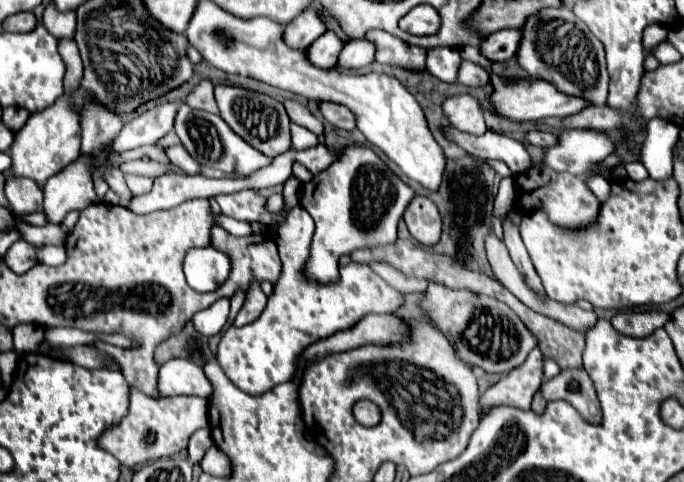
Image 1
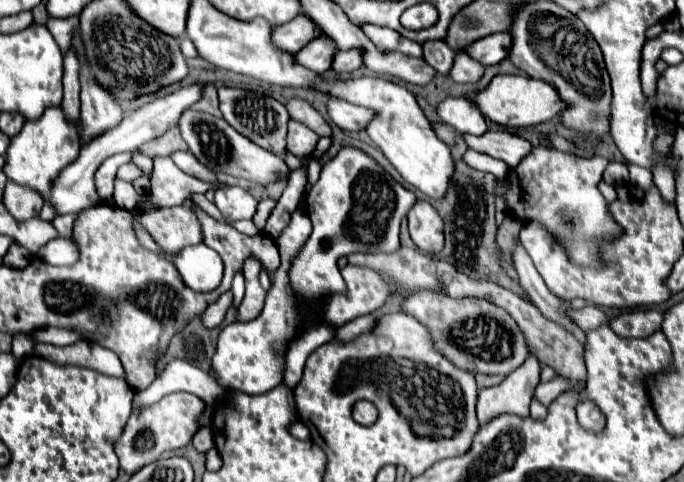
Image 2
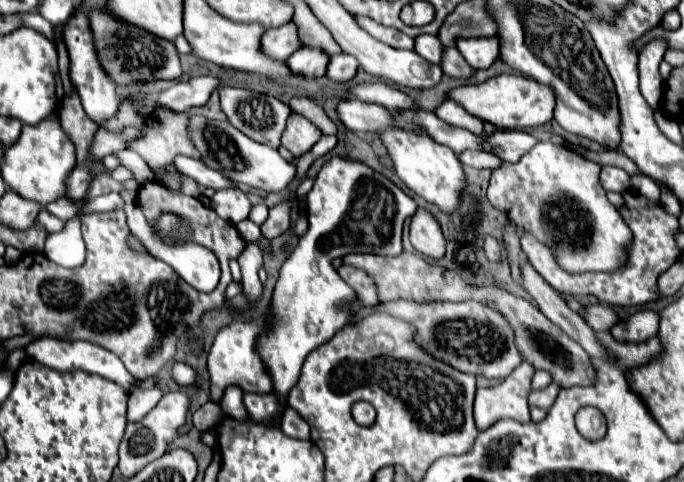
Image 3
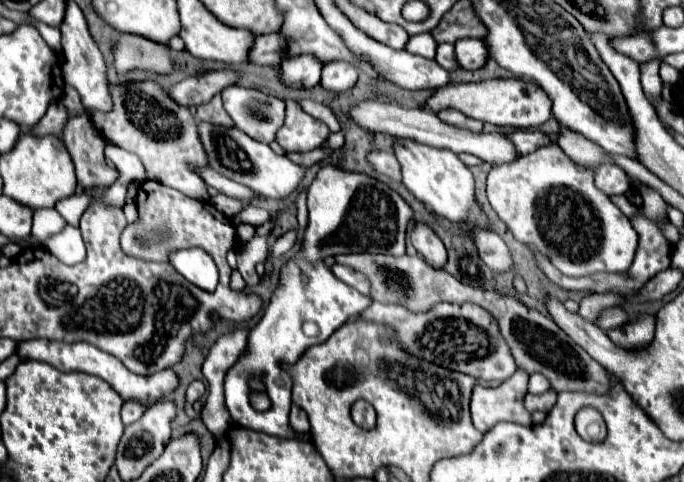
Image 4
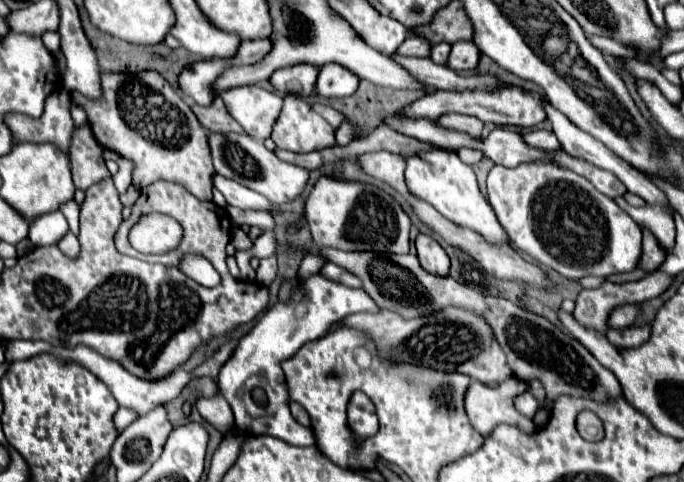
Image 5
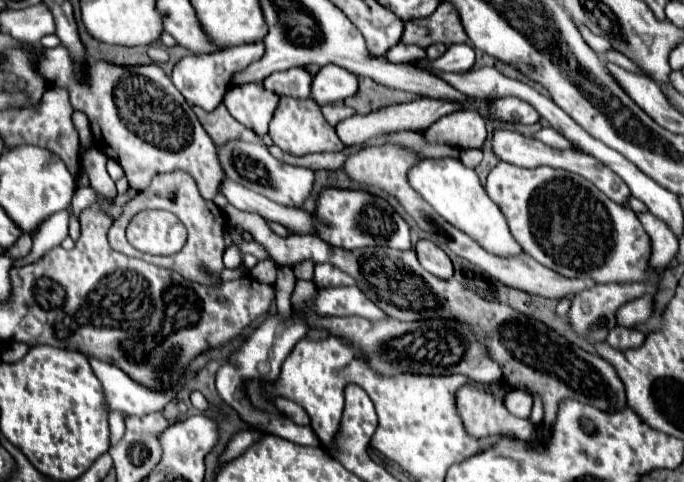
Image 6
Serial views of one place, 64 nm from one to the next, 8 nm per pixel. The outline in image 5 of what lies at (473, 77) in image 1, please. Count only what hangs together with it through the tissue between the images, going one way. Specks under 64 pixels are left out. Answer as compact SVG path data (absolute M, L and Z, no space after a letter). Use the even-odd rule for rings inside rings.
M442 42L442 44L434 44L434 46L432 46L432 56L430 56L430 58L432 58L436 64L446 66L448 54L450 54L450 46L448 46L446 42Z

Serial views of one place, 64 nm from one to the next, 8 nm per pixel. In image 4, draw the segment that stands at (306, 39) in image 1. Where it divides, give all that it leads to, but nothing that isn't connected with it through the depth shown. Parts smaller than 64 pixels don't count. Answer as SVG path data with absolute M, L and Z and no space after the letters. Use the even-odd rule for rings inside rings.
M280 32L260 34L256 36L256 44L252 46L252 62L262 66L278 66L282 62L282 54L288 42Z

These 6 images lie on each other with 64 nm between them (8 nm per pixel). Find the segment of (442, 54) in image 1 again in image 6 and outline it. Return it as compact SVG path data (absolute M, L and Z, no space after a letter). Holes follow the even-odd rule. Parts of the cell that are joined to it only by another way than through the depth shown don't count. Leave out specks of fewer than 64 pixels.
M398 44L386 56L388 60L396 60L396 62L416 62L416 60L426 60L426 50L416 44Z

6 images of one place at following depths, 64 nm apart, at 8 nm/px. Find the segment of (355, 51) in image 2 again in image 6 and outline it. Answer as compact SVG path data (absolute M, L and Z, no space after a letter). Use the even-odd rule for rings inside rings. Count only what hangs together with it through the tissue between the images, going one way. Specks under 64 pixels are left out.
M336 64L322 66L312 82L312 98L318 104L330 104L350 98L356 94L356 90L358 76L352 76L352 72L344 72L344 68Z

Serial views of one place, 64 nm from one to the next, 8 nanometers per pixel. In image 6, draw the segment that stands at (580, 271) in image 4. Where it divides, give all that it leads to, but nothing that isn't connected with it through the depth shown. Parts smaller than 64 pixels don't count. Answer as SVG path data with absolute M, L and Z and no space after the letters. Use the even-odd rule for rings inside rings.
M498 164L488 174L486 192L502 210L514 240L522 246L522 252L532 256L546 268L558 272L560 276L594 278L598 284L604 282L622 284L622 282L640 282L640 280L660 282L660 276L654 274L648 266L652 244L636 214L630 208L612 202L586 178L550 166L512 168L512 164Z

